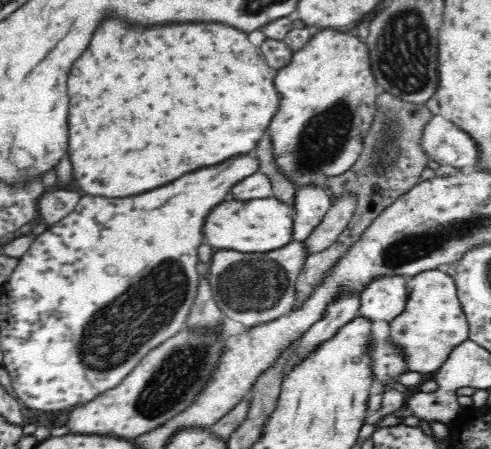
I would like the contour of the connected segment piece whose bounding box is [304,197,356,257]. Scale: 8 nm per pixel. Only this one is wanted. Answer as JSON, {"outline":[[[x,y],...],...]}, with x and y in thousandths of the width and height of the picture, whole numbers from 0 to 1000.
{"outline":[[[725,439],[680,443],[678,457],[666,468],[654,499],[640,510],[619,537],[623,572],[654,563],[686,537],[697,514],[709,506],[721,477]]]}

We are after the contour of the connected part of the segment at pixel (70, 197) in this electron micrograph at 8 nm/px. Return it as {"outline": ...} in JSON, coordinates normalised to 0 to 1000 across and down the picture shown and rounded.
{"outline":[[[98,421],[77,441],[77,486],[100,506],[138,481],[161,450],[163,428],[155,428],[155,421]]]}

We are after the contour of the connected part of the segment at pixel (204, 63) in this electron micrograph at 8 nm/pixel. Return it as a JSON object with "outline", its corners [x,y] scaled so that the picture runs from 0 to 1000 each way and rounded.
{"outline":[[[216,40],[138,169],[138,343],[151,370],[149,396],[187,437],[253,441],[334,414],[399,374],[509,339],[566,245],[566,209],[530,209],[534,200],[550,205],[542,200],[550,196],[542,174],[554,174],[546,160],[550,147],[505,89],[505,76],[460,53],[403,49],[293,62],[244,40]]]}

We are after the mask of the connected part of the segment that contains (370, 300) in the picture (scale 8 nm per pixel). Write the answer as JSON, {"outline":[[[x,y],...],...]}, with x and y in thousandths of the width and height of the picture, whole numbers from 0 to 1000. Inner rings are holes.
{"outline":[[[786,610],[766,615],[735,646],[733,704],[758,715],[804,710],[823,695],[831,668],[827,615]]]}

